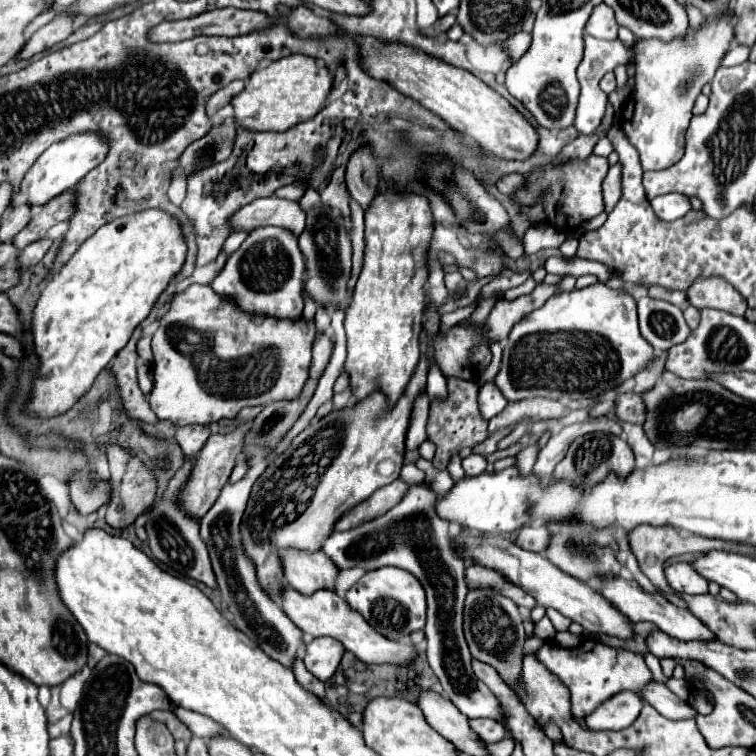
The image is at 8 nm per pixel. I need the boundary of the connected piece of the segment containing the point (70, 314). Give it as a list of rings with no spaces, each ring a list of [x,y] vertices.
[[[138,211],[134,215],[118,217],[100,227],[96,235],[80,245],[72,259],[54,273],[34,309],[34,343],[40,357],[40,371],[28,411],[38,417],[54,417],[70,409],[94,383],[98,373],[110,365],[116,353],[128,343],[134,329],[148,317],[150,309],[168,287],[172,277],[182,269],[186,261],[186,237],[182,223],[164,211]]]

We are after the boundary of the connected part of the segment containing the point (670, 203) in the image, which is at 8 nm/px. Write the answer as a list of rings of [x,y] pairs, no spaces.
[[[668,193],[652,199],[652,209],[662,221],[674,221],[690,211],[688,197],[682,193]]]

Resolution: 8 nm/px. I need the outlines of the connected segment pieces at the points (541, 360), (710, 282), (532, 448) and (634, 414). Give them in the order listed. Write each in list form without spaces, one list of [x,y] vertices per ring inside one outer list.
[[[598,281],[590,287],[550,297],[540,309],[532,311],[512,327],[508,335],[508,345],[502,355],[502,367],[496,375],[496,385],[508,401],[520,401],[528,397],[586,401],[632,379],[640,369],[650,363],[650,359],[654,359],[654,349],[640,335],[634,297],[624,289],[612,289]]]
[[[710,277],[710,279],[696,279],[688,289],[686,289],[688,303],[694,305],[696,309],[712,307],[712,309],[722,309],[734,315],[744,315],[746,311],[746,301],[744,297],[728,285],[728,281],[720,277]]]
[[[530,443],[530,445],[524,447],[516,457],[518,457],[516,467],[520,469],[520,473],[522,473],[522,475],[530,473],[532,467],[534,467],[534,463],[536,463],[536,457],[538,457],[538,445],[536,445],[536,443]]]
[[[618,393],[614,413],[620,421],[628,423],[644,423],[644,401],[638,393]]]

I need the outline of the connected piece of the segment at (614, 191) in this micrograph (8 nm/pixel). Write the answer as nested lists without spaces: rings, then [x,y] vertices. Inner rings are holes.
[[[616,163],[614,167],[610,167],[608,175],[604,177],[602,195],[604,195],[604,211],[606,213],[610,213],[620,199],[620,175],[622,175],[622,167],[620,167],[620,163]]]

